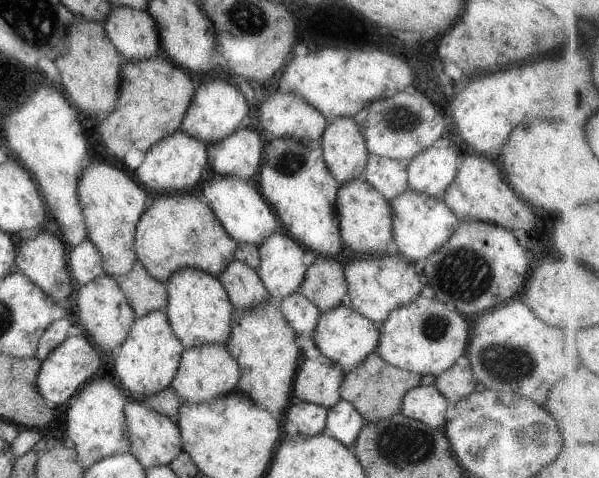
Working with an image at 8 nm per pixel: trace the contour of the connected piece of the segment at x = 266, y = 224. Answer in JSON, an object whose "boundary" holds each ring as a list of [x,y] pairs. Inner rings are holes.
{"boundary":[[[235,176],[213,177],[203,182],[201,200],[213,210],[227,234],[238,244],[255,244],[258,247],[265,238],[282,230],[279,220],[275,218],[273,210],[265,202],[254,181],[235,178]]]}

